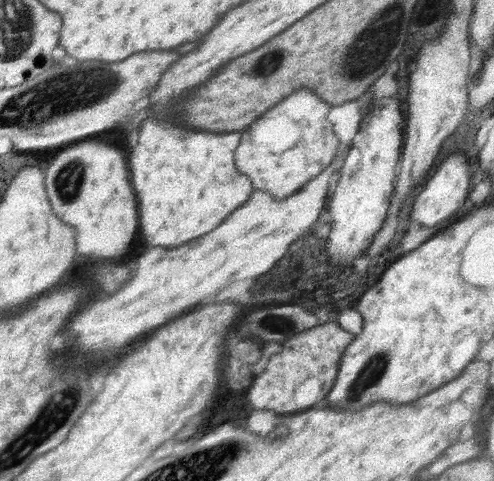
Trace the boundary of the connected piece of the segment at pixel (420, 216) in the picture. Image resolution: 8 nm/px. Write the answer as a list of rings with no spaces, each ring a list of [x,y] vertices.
[[[458,152],[449,154],[435,171],[431,171],[429,179],[425,181],[421,190],[416,194],[416,198],[412,200],[410,220],[416,220],[428,228],[438,226],[438,222],[448,218],[452,212],[456,212],[464,204],[464,198],[468,196],[468,182],[470,182],[470,172],[468,172],[466,156]]]

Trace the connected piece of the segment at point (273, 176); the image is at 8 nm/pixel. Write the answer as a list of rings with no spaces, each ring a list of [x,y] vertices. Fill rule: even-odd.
[[[304,88],[267,110],[266,120],[260,118],[260,122],[252,126],[250,136],[242,132],[244,146],[235,151],[236,166],[251,178],[256,191],[269,192],[277,199],[288,198],[327,168],[340,146],[332,123],[326,120],[331,107],[332,104]]]

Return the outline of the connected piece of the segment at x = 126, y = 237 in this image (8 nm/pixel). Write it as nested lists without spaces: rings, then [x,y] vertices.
[[[105,141],[79,142],[61,148],[49,162],[47,194],[56,216],[79,232],[76,242],[80,254],[114,258],[126,252],[138,230],[138,206],[128,180],[124,152]]]

